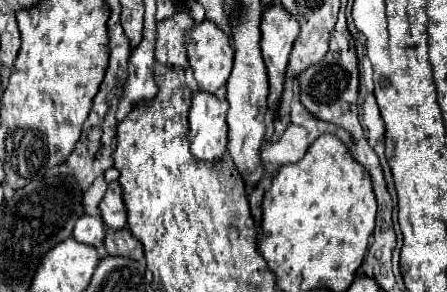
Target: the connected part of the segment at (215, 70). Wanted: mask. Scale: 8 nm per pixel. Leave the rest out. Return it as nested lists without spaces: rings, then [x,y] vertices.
[[[208,19],[194,23],[190,37],[186,37],[186,51],[194,79],[202,91],[216,93],[226,85],[232,71],[234,49],[224,31]]]

